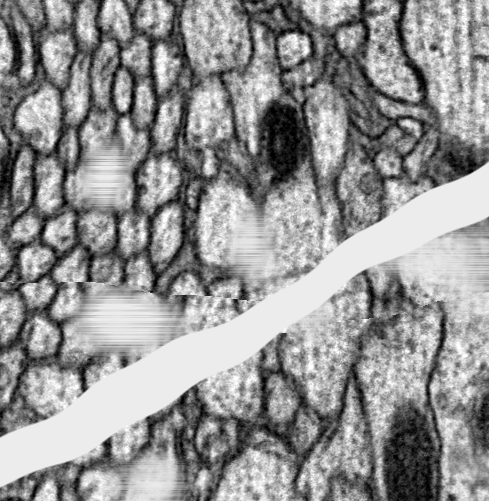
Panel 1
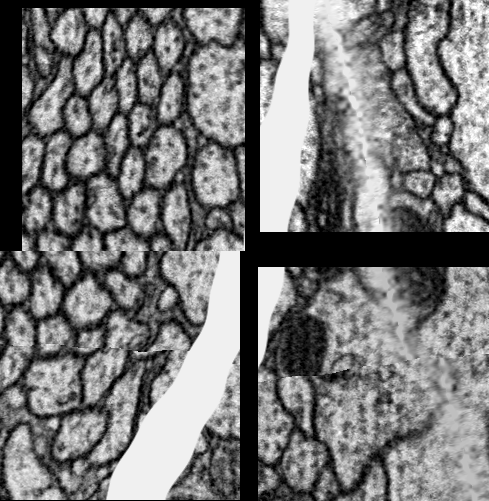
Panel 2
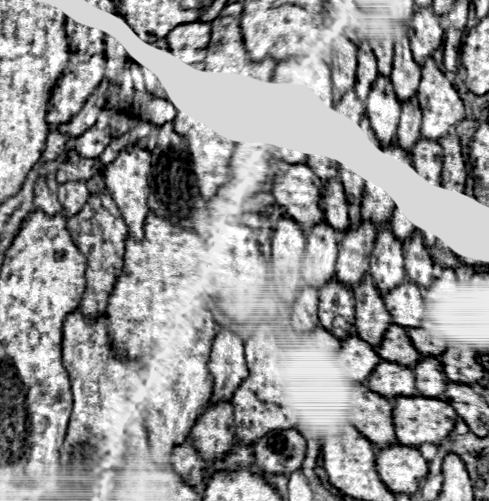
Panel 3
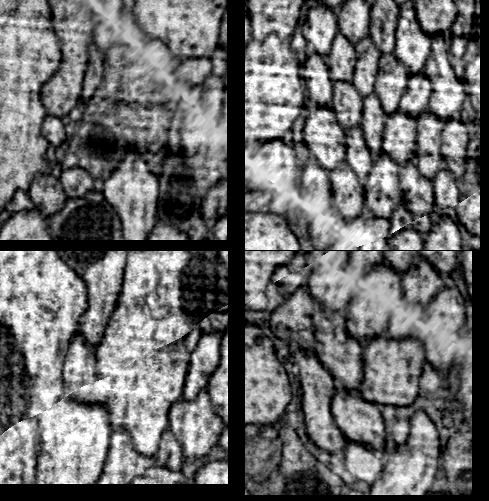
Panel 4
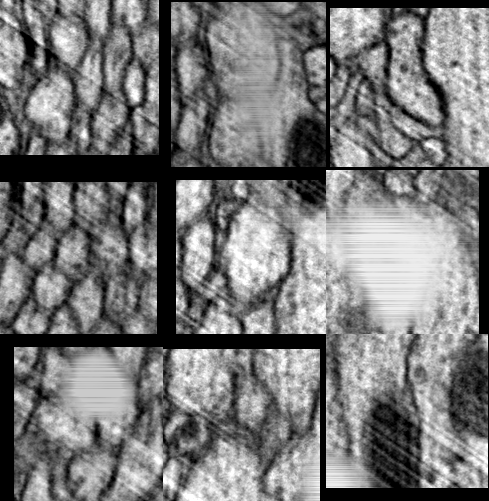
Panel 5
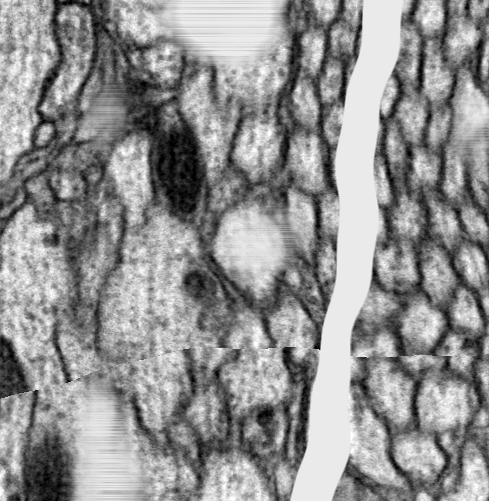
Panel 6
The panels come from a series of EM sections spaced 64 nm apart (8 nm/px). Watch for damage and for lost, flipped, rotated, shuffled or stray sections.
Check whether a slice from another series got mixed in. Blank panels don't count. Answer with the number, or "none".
none

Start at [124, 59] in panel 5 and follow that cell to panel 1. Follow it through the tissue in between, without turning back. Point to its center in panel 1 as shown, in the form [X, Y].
[106, 62]

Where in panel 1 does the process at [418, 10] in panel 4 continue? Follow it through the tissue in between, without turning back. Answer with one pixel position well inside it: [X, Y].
[58, 51]

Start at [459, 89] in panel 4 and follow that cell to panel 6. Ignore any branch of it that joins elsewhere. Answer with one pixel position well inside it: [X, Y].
[472, 112]

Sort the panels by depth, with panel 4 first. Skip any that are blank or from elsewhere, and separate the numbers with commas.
4, 2, 6, 3, 5, 1

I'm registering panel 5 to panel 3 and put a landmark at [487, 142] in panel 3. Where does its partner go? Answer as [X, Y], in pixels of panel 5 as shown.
[2, 136]

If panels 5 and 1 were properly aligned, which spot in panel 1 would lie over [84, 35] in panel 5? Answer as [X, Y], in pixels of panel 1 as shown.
[71, 40]

